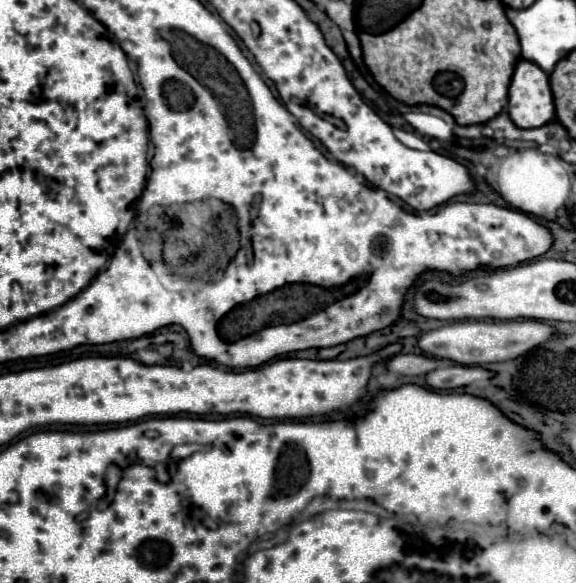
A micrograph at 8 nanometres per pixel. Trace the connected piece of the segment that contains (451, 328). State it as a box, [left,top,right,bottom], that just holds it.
[419,321,555,365]

